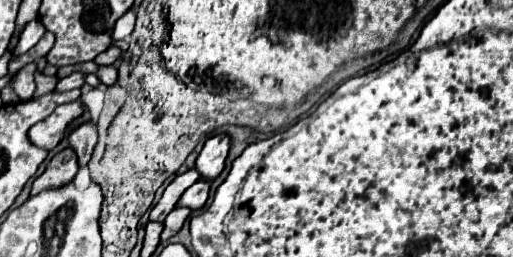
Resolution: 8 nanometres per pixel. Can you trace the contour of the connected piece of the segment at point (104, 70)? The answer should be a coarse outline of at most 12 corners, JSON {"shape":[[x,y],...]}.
{"shape":[[114,65],[98,67],[96,75],[104,85],[118,77]]}

